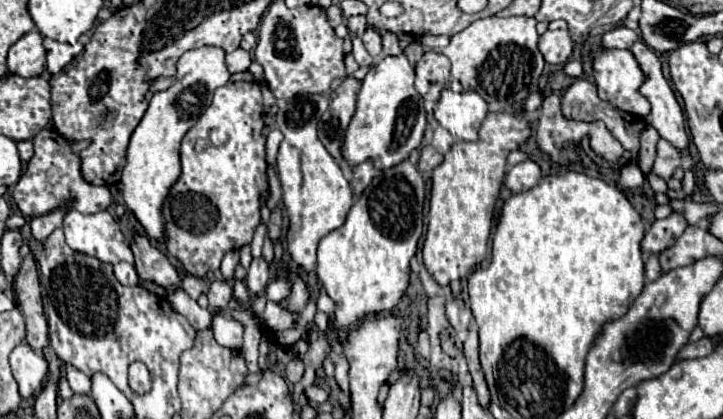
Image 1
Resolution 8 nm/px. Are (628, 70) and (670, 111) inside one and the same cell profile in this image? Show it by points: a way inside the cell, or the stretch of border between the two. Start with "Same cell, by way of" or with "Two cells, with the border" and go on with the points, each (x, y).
Two cells, with the border (630, 50), (645, 77), (640, 87), (640, 93), (650, 103), (650, 112), (645, 118)

